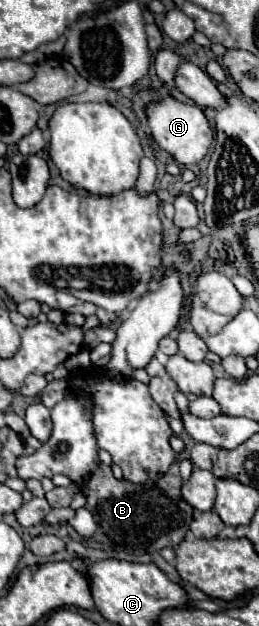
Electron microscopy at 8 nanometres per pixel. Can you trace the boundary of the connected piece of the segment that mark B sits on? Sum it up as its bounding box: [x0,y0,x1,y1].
[81,464,193,556]

